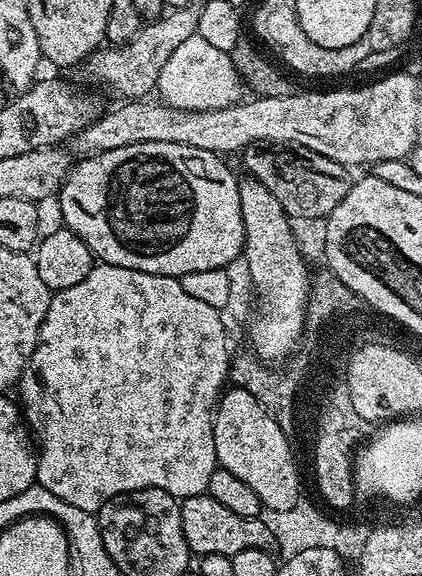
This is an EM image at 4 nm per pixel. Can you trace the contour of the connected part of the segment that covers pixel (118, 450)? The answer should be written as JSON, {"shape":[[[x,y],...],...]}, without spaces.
{"shape":[[[108,263],[92,266],[85,281],[77,281],[77,285],[69,285],[69,289],[54,292],[49,301],[49,313],[45,313],[45,321],[39,330],[39,344],[35,346],[17,384],[18,402],[21,404],[24,420],[37,440],[38,486],[53,493],[53,497],[61,497],[65,505],[74,505],[77,509],[92,513],[98,513],[113,497],[137,489],[161,489],[180,501],[204,494],[209,485],[209,477],[213,477],[217,466],[211,421],[220,394],[229,379],[227,331],[223,328],[223,319],[219,315],[222,315],[220,308],[205,305],[205,301],[197,301],[197,297],[185,293],[182,282],[174,275],[154,275]]]}

